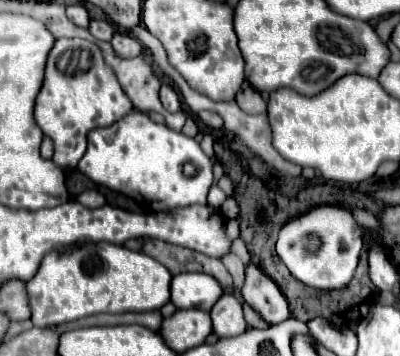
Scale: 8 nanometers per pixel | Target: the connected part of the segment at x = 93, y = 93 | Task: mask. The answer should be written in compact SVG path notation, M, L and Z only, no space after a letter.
M56 39L48 55L44 85L36 97L34 117L42 133L54 143L52 161L58 167L76 169L86 151L86 135L92 129L116 123L132 109L130 99L118 79L114 79L114 71L110 71L94 43L84 39Z

